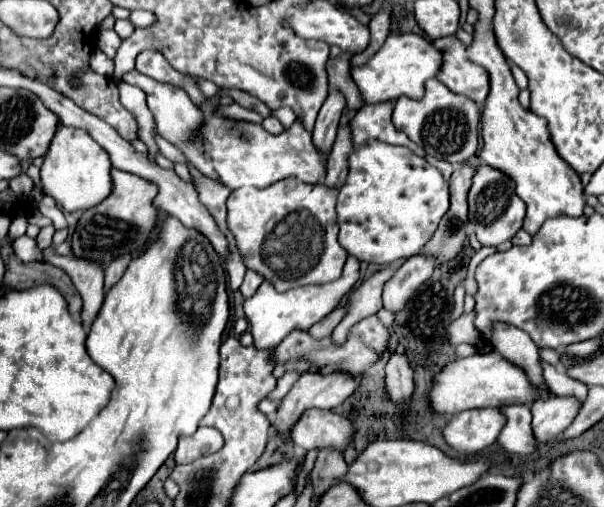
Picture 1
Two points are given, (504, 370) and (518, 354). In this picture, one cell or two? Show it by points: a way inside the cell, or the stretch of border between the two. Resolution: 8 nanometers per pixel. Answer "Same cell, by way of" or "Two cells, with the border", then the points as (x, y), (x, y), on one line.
Two cells, with the border (494, 350), (510, 361), (510, 363), (516, 365), (516, 367), (523, 369), (531, 384), (537, 390), (546, 389)

